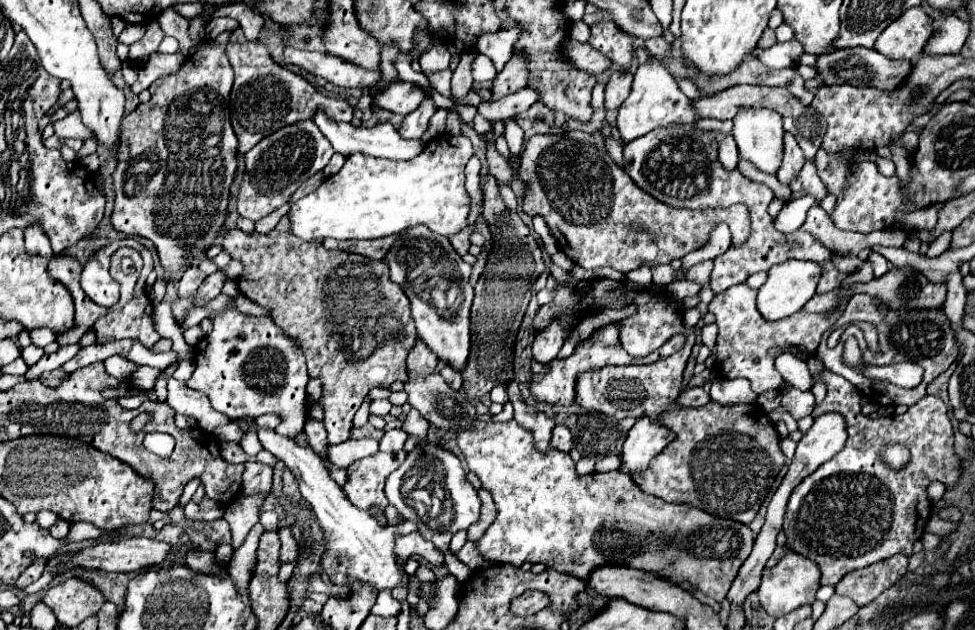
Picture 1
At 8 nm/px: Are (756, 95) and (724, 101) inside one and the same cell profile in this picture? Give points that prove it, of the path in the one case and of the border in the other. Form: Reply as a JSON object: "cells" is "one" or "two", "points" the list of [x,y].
{"cells":"one","points":[[740,99]]}

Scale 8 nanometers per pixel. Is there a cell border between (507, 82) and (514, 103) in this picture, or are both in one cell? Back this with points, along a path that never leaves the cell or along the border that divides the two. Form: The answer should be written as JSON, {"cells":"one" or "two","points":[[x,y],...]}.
{"cells":"two","points":[[489,101],[497,101],[528,85]]}

